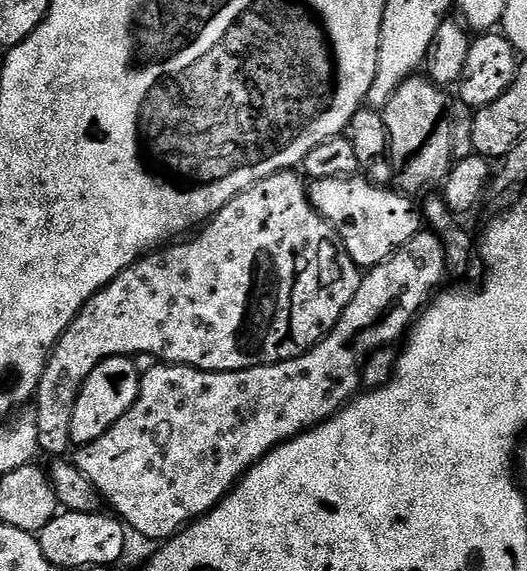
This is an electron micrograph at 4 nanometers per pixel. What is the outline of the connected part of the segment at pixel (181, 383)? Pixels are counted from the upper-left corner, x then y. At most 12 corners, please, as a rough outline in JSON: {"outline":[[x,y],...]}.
{"outline":[[420,230],[312,351],[159,362],[79,470],[165,542],[333,420],[448,276]]}

